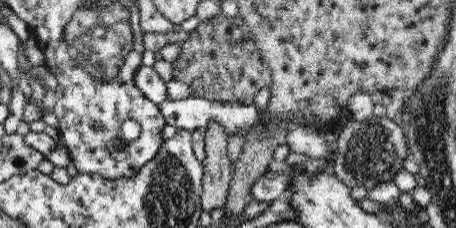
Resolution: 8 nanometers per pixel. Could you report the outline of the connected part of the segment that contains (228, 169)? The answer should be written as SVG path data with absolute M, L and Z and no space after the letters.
M209 121L205 129L205 161L202 176L202 209L211 212L223 203L232 179L233 165L228 158L228 134L219 121Z

